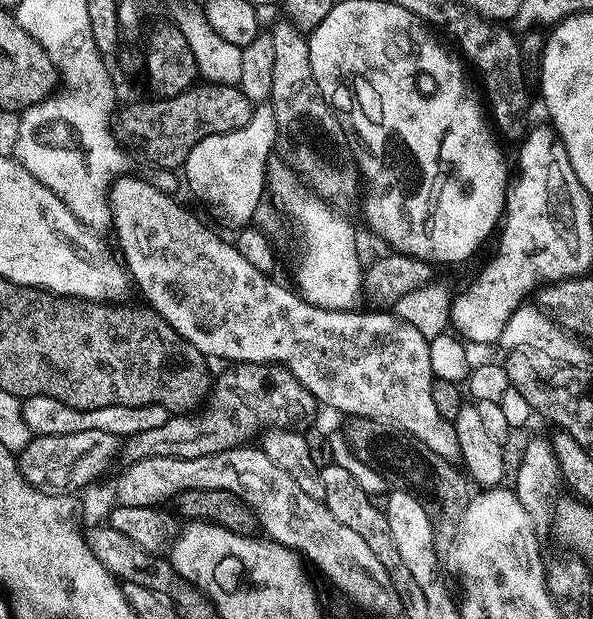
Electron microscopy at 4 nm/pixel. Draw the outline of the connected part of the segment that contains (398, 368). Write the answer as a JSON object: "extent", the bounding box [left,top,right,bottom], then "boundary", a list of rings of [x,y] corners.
{"extent":[108,176,458,459],"boundary":[[[118,176],[109,183],[108,199],[110,201],[110,217],[112,219],[112,231],[118,237],[118,246],[122,249],[120,253],[121,261],[124,263],[136,290],[139,290],[147,298],[149,309],[155,314],[160,315],[165,322],[176,331],[179,338],[188,340],[201,354],[205,354],[207,359],[227,358],[227,363],[241,364],[243,362],[264,362],[267,364],[277,364],[290,370],[296,380],[304,387],[313,398],[319,403],[331,406],[334,410],[339,410],[342,414],[354,414],[358,420],[377,420],[379,423],[386,424],[391,422],[391,427],[397,428],[401,433],[409,434],[418,442],[423,442],[436,456],[441,458],[453,459],[458,454],[458,441],[454,431],[454,423],[444,420],[440,416],[440,411],[436,409],[436,403],[432,401],[432,379],[434,378],[432,365],[429,360],[429,341],[423,338],[416,328],[412,328],[408,323],[403,322],[394,312],[378,312],[382,314],[358,314],[354,310],[325,310],[319,306],[313,306],[304,301],[289,285],[281,286],[278,282],[270,279],[269,273],[263,272],[260,268],[252,268],[244,256],[240,256],[237,245],[221,242],[204,223],[200,222],[196,215],[189,214],[174,196],[161,190],[153,181],[145,182],[142,178],[122,178]]]}

